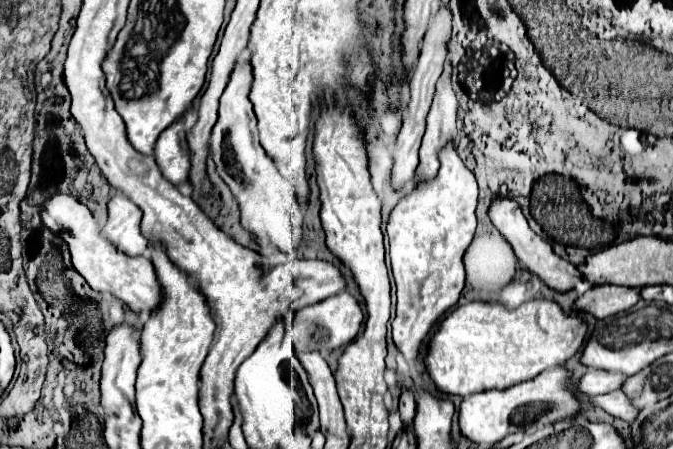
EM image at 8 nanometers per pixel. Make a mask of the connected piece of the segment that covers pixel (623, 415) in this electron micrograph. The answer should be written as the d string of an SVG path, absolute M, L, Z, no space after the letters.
M615 391L611 395L599 395L599 397L589 397L589 401L595 405L595 407L601 407L603 411L607 411L609 415L617 417L617 419L623 419L623 421L633 421L635 415L637 415L637 409L629 405L625 393L621 391Z

